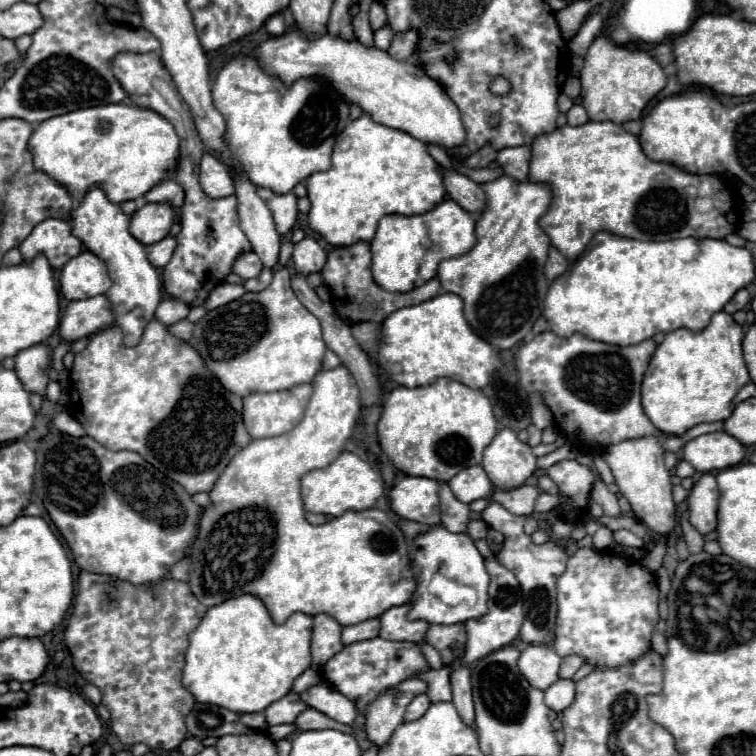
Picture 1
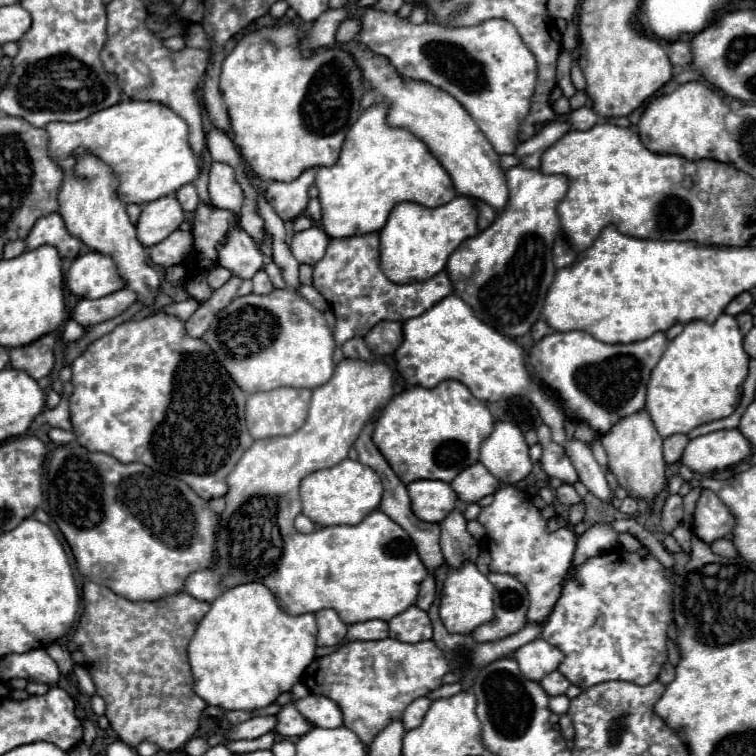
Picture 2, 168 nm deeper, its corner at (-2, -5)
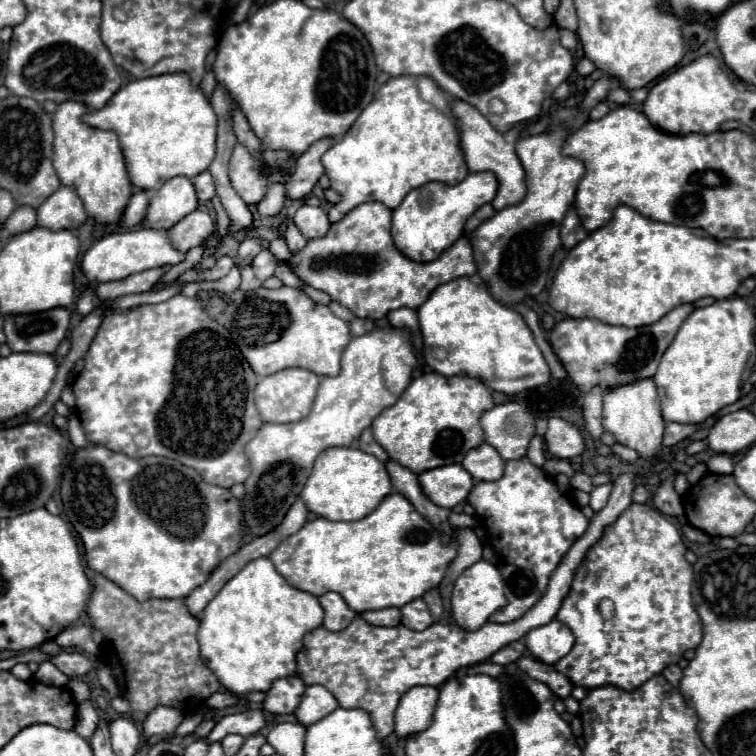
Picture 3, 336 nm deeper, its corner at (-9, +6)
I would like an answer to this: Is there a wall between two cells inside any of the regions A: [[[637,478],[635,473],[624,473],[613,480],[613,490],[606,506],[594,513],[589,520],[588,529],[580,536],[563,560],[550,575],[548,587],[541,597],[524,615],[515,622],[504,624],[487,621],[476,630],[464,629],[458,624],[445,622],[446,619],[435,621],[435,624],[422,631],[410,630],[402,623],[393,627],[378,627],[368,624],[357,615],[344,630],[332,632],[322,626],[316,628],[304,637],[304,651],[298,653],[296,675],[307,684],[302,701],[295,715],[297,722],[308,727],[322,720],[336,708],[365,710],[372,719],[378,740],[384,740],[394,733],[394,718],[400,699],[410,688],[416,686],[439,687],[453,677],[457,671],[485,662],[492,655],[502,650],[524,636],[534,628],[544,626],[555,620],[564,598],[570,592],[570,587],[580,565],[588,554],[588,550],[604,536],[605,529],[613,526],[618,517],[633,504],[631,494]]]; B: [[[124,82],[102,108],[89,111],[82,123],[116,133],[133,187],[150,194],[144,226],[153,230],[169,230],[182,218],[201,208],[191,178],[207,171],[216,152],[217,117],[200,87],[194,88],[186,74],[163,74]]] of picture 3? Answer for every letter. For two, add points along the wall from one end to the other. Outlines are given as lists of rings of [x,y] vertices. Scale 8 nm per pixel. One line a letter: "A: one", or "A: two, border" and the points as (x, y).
A: two, border (307, 686), (319, 683), (333, 696), (339, 706)
B: two, border (190, 179), (183, 175), (173, 176), (151, 193)

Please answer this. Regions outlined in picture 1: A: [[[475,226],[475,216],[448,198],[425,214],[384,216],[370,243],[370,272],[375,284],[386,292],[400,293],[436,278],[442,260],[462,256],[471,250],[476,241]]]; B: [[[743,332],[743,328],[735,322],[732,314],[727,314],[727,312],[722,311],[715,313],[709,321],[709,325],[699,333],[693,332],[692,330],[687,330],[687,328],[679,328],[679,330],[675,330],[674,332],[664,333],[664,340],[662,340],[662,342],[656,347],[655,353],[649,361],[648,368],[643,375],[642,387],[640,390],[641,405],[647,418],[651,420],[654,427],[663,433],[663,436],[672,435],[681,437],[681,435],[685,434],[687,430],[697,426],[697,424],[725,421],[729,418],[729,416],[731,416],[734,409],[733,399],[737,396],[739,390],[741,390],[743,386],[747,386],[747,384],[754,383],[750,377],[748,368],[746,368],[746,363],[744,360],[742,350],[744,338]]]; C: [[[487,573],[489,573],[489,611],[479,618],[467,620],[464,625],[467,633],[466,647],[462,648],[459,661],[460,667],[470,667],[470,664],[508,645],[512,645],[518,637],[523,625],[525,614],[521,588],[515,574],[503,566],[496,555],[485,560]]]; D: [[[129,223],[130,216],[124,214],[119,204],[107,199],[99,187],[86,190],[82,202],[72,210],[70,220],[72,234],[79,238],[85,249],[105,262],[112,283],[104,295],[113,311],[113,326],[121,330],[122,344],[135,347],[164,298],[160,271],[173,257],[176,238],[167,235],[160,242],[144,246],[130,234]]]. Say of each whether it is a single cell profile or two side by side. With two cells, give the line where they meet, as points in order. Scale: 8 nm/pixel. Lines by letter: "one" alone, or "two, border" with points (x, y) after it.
A: one
B: one
C: one
D: two, border (144, 246), (144, 254), (148, 261), (160, 270)

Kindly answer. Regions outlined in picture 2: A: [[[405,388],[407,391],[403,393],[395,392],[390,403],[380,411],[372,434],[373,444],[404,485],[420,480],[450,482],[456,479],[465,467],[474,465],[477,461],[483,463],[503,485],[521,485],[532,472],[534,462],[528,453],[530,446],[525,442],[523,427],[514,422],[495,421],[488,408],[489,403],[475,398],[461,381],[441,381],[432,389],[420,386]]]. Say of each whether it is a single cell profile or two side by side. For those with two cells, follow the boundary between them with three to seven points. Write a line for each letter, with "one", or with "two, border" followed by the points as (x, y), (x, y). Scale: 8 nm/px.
A: two, border (495, 421), (490, 433), (480, 443), (479, 460)

